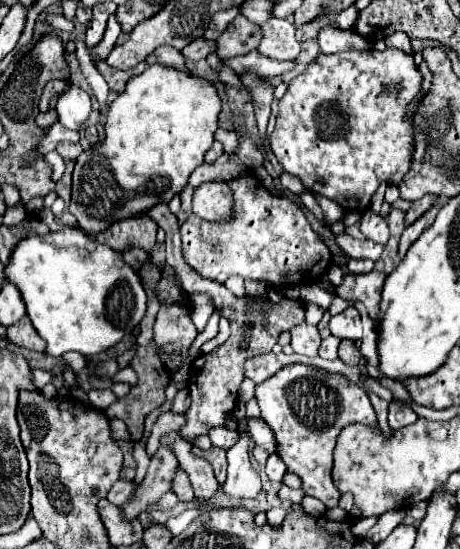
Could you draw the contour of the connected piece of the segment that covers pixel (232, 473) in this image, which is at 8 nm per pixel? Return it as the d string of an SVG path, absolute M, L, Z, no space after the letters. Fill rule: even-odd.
M240 429L240 437L234 447L228 449L228 479L224 491L232 497L256 497L260 491L260 477L250 465L250 435Z

